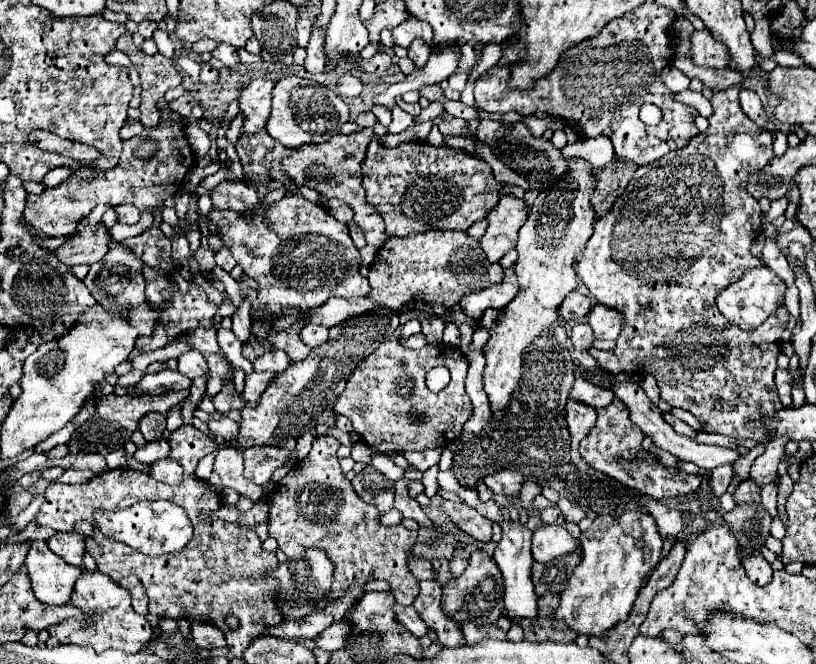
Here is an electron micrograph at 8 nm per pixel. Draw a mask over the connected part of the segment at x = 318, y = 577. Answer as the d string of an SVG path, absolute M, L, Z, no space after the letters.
M308 549L308 553L304 555L304 561L280 563L278 569L268 571L268 575L280 581L278 601L280 601L280 611L284 613L284 619L300 619L314 611L312 601L316 601L316 597L324 597L324 593L328 593L332 585L332 563L328 561L328 557L324 557L324 553Z

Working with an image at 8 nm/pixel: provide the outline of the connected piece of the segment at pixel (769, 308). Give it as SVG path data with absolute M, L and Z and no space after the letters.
M762 265L762 267L756 267L752 271L746 271L740 281L736 281L732 287L724 289L718 295L716 305L718 305L720 313L730 323L752 333L760 323L764 323L764 319L768 319L776 311L776 307L780 307L784 303L784 293L786 293L786 285L782 283L782 279L770 267Z

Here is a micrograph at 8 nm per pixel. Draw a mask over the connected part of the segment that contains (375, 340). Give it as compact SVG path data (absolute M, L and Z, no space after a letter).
M368 313L364 317L354 317L332 327L330 337L324 345L312 349L304 361L292 363L284 373L278 373L276 381L266 387L258 403L240 411L244 421L238 421L240 429L234 447L242 451L254 445L294 449L296 439L302 433L310 431L316 423L324 423L324 415L328 415L328 411L344 391L344 385L356 365L364 357L368 357L380 343L400 337L400 331L396 331L398 327L400 317L394 313L392 317L388 317L388 313Z

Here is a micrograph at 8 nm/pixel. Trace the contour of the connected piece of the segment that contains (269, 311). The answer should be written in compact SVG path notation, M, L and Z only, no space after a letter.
M286 195L284 199L280 199L278 203L272 203L272 205L268 207L268 215L266 215L266 221L268 221L268 223L264 221L264 207L262 207L262 203L260 203L260 209L256 209L256 221L252 221L252 225L248 225L248 221L240 221L240 217L232 217L232 213L208 213L206 219L208 219L210 223L214 223L214 225L220 227L220 237L222 237L224 245L232 251L236 263L240 263L242 269L244 269L244 273L246 273L248 277L252 277L254 281L258 281L258 285L260 285L258 297L252 301L252 313L250 313L250 319L252 319L252 321L264 321L264 323L266 323L266 321L272 321L274 317L282 317L286 311L308 313L308 311L312 311L312 309L324 305L330 297L352 299L352 297L366 297L366 295L370 295L370 291L372 291L368 279L360 275L360 253L358 253L358 249L354 247L352 239L348 237L348 227L346 227L344 223L336 221L336 219L334 219L322 205L318 205L318 203L310 203L310 201L306 201L304 197L298 197L298 195Z

